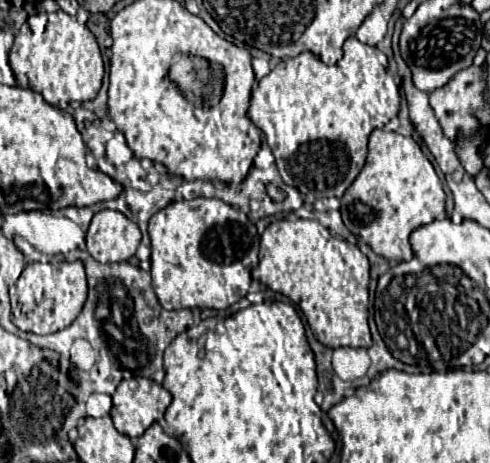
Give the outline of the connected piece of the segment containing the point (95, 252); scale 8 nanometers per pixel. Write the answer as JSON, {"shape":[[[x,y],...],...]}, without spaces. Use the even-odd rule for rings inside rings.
{"shape":[[[103,209],[93,215],[87,229],[87,251],[99,263],[127,261],[141,243],[141,231],[119,211]]]}

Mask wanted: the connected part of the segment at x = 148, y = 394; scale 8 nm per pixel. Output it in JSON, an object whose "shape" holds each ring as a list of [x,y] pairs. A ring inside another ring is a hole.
{"shape":[[[132,377],[131,387],[121,381],[113,393],[111,419],[119,433],[137,439],[143,431],[159,421],[171,403],[171,393],[153,379]]]}

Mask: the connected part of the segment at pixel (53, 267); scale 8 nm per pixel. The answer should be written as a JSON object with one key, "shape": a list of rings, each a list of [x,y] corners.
{"shape":[[[79,261],[73,263],[29,263],[17,279],[17,297],[13,299],[11,321],[21,331],[37,335],[55,333],[73,323],[87,299],[85,267]]]}

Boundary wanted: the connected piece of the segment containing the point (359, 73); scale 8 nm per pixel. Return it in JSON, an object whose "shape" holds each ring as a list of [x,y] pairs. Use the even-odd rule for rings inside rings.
{"shape":[[[349,37],[343,59],[327,67],[311,53],[283,59],[253,88],[247,117],[265,133],[281,179],[303,195],[337,197],[365,165],[367,137],[399,113],[399,87],[387,73],[388,58],[377,47]]]}

